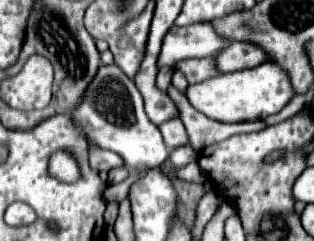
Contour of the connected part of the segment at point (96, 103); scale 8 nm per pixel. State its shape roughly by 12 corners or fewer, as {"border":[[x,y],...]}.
{"border":[[118,65],[100,67],[72,117],[130,169],[170,155]]}

